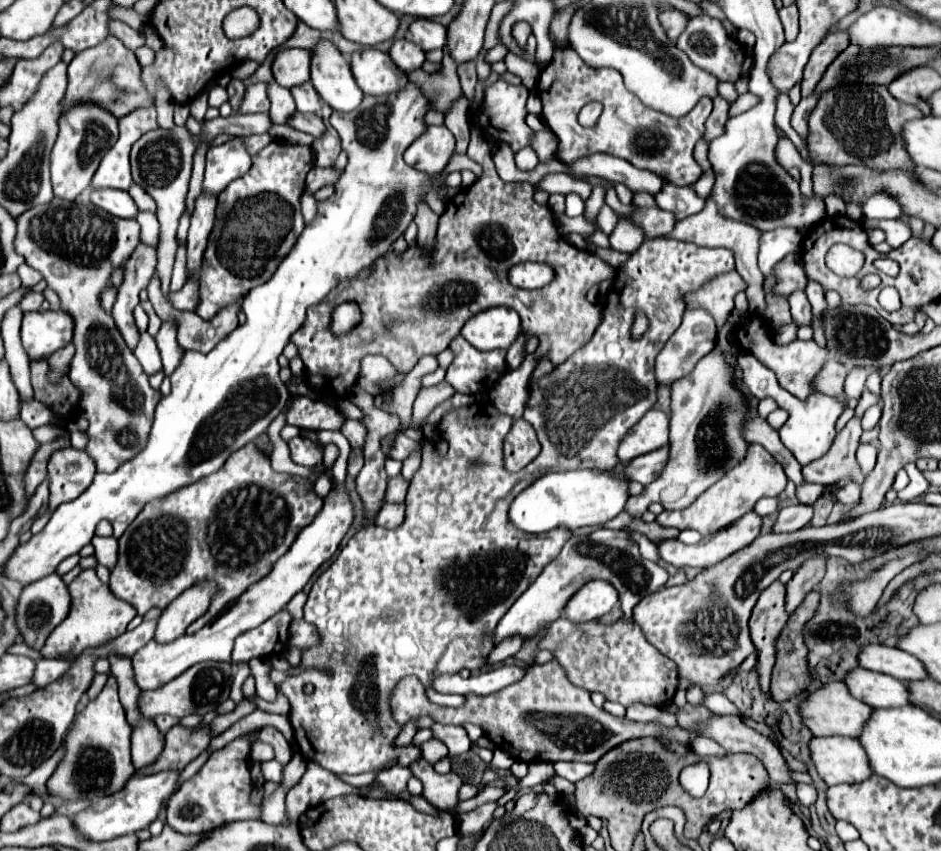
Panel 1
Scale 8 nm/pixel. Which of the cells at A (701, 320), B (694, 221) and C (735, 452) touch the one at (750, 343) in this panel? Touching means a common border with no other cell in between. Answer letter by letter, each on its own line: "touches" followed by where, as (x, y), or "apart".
A: apart
B: touches (758, 316)
C: touches (735, 340)

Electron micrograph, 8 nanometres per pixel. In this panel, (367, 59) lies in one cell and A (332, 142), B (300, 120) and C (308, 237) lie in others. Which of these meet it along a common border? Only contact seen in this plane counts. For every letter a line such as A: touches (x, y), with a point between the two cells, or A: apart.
A: apart
B: apart
C: touches (387, 92)

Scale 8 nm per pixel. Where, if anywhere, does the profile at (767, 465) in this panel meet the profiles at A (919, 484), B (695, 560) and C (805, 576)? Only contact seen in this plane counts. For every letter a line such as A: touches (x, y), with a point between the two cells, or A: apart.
A: apart
B: touches (727, 524)
C: apart

